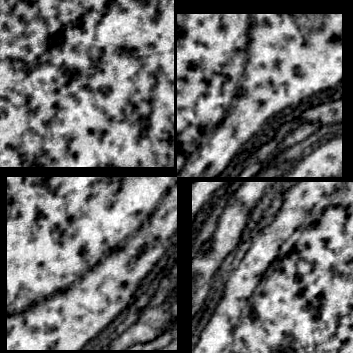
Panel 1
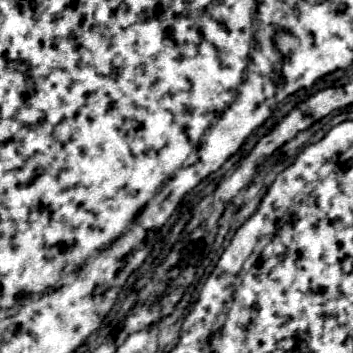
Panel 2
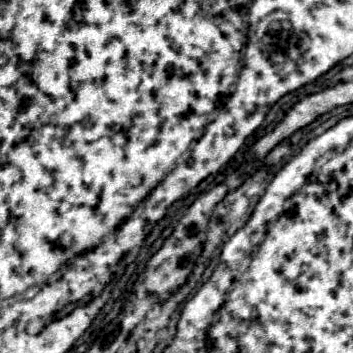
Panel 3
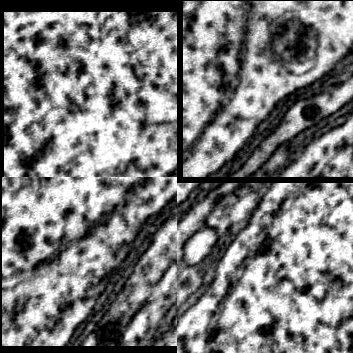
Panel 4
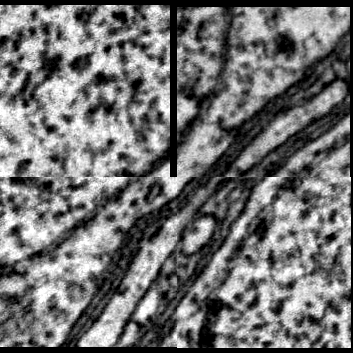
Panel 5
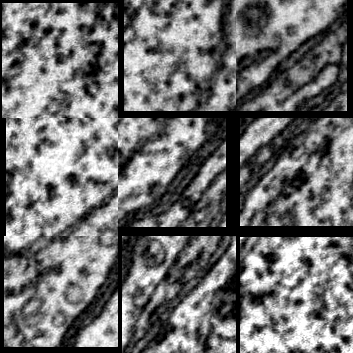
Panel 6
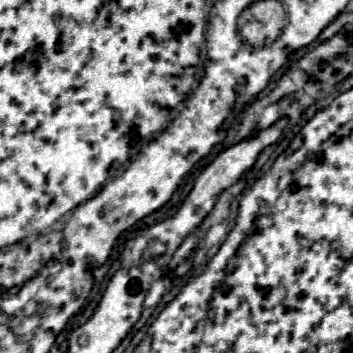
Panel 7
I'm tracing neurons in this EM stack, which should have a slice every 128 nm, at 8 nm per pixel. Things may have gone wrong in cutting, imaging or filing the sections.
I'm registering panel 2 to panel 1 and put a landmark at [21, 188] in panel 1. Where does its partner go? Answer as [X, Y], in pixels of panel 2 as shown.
[15, 191]

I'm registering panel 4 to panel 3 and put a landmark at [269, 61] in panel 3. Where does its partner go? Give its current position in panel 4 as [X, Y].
[275, 61]

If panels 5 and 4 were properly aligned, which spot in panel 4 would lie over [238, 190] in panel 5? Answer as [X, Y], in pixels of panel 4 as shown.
[240, 202]

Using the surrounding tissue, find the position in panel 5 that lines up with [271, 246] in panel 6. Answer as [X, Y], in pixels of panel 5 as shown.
[265, 239]

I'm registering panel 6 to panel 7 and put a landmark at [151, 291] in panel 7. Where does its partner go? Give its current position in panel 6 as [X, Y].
[155, 291]

